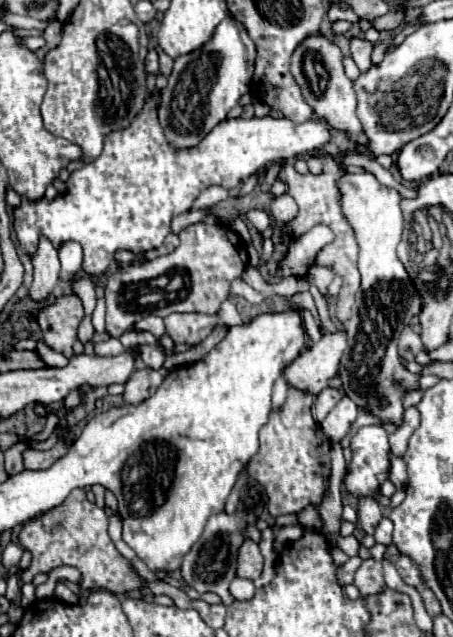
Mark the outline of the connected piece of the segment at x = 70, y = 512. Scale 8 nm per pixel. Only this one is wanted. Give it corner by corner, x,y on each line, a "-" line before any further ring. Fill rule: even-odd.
80,489
72,491
58,507
52,507
40,517
28,521
18,539
20,545
32,553
32,565
20,575
24,583
30,583
36,573
50,573
56,567
70,565
82,573
82,581
78,585
88,591
106,589
112,593
126,593
144,585
144,581
130,569
130,563
116,551
108,535
108,515
96,503
90,503
86,493

